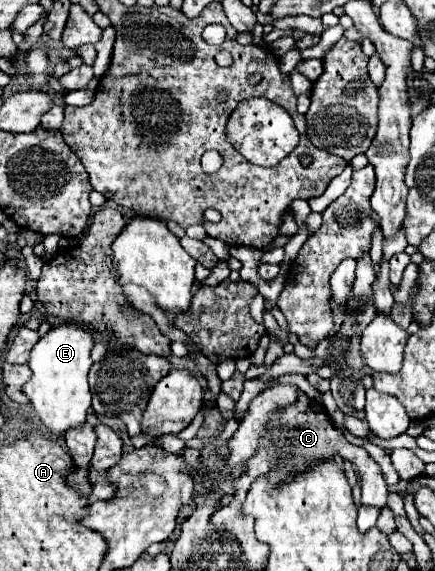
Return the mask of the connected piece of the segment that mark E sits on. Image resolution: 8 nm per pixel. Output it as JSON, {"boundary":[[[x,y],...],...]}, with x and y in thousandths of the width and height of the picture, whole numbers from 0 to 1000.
{"boundary":[[[149,566],[149,569],[122,573],[71,611],[62,639],[76,650],[76,657],[53,674],[53,688],[67,695],[67,706],[85,723],[90,737],[122,762],[145,762],[163,748],[195,744],[195,730],[209,713],[209,685],[200,671],[200,653],[214,639],[205,625],[209,608],[214,608],[214,590],[205,580],[195,580],[182,569]]]}

